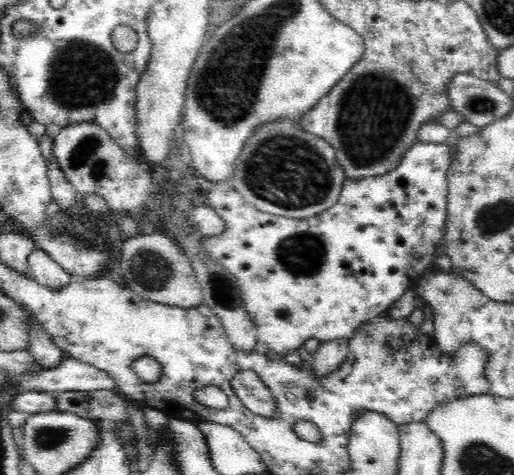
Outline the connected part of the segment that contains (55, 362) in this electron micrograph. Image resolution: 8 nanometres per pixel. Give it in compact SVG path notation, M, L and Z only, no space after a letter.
M17 303L22 310L28 314L28 322L30 322L30 340L27 349L35 357L35 361L46 369L54 369L60 365L62 361L62 351L54 345L52 338L46 333L46 330L40 325L40 322L33 317L31 311L27 307L23 307L21 303Z

